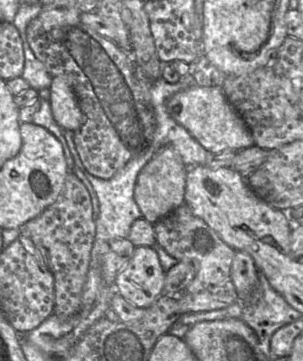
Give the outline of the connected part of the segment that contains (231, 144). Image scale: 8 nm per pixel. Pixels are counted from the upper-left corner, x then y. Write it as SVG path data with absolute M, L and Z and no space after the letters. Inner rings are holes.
M192 87L172 95L166 103L170 116L183 126L207 151L240 151L254 146L253 136L236 110L227 101L222 87Z

